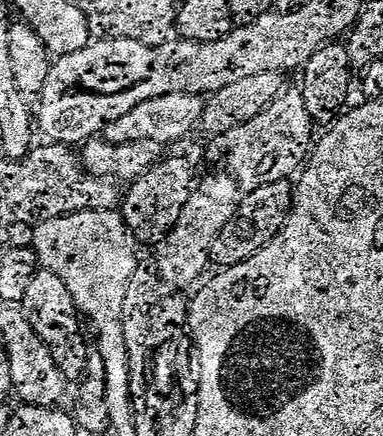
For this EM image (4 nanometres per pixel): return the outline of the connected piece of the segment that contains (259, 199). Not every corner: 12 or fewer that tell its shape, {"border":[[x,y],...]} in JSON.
{"border":[[295,186],[256,187],[212,243],[222,269],[252,259],[282,230]]}

